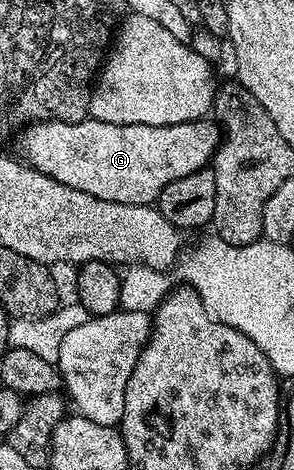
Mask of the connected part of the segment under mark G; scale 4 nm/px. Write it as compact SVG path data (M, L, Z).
M87 117L78 123L31 123L24 134L22 147L26 150L25 162L40 173L51 175L72 189L92 193L92 197L141 207L153 204L159 193L172 185L172 181L180 181L180 177L188 177L188 173L203 170L218 152L220 142L219 124L210 117L193 119L180 125L116 125Z

